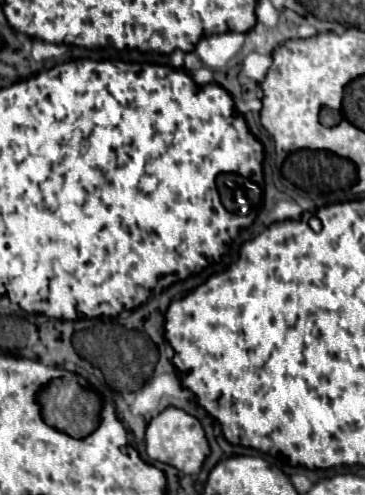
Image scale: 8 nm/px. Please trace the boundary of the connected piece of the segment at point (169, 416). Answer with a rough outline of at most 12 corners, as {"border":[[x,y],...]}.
{"border":[[167,408],[149,422],[151,460],[199,474],[209,444],[197,418]]}

